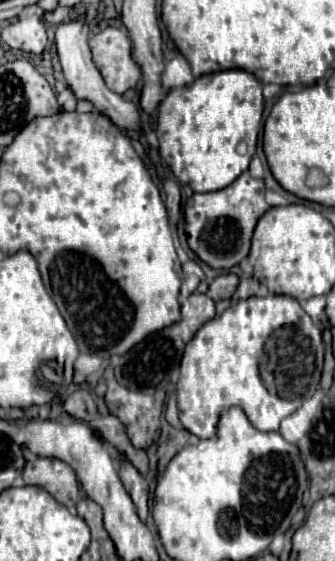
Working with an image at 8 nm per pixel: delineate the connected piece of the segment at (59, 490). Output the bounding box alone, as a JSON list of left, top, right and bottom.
[23,458,77,510]

